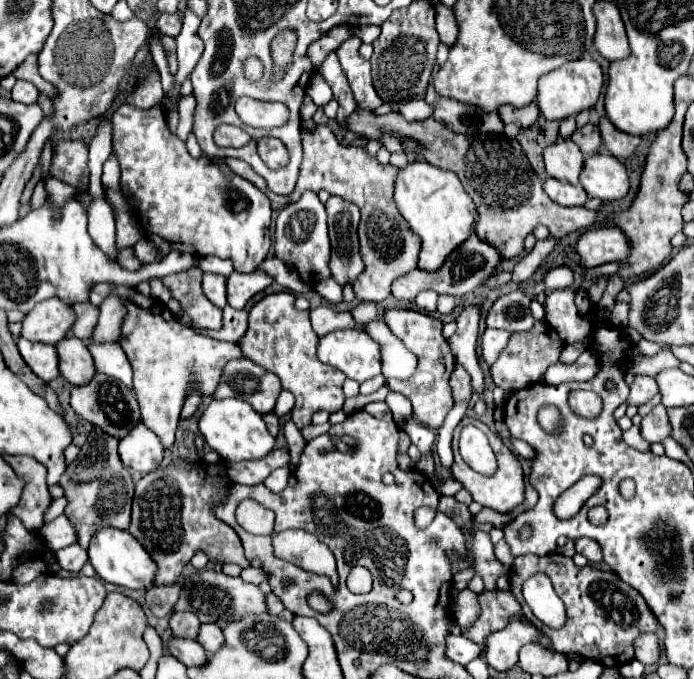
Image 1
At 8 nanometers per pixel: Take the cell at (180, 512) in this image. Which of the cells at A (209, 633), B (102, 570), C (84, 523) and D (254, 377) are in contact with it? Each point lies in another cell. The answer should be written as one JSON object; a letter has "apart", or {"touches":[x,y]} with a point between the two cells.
{"A":"apart","B":{"touches":[148,553]},"C":{"touches":[131,507]},"D":"apart"}

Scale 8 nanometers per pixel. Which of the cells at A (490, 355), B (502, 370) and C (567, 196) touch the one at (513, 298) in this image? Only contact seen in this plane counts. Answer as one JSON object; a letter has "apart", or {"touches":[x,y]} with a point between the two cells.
{"A":{"touches":[500,329]},"B":{"touches":[525,330]},"C":"apart"}

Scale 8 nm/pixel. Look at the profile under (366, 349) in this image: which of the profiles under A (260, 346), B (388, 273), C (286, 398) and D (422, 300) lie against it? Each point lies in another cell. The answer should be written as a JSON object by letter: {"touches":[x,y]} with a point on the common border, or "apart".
{"A":{"touches":[327,363]},"B":"apart","C":"apart","D":"apart"}

